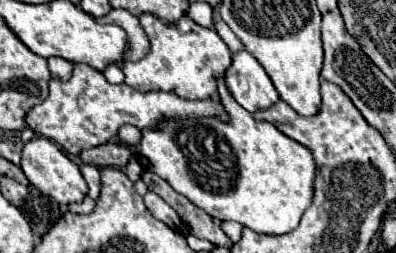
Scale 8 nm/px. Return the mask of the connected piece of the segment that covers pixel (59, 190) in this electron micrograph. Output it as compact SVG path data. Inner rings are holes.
M34 137L30 139L22 149L22 171L26 173L28 181L40 189L44 195L50 195L60 205L68 205L72 201L82 201L86 197L86 181L74 161L68 159L66 153L62 153L50 139L46 137Z

